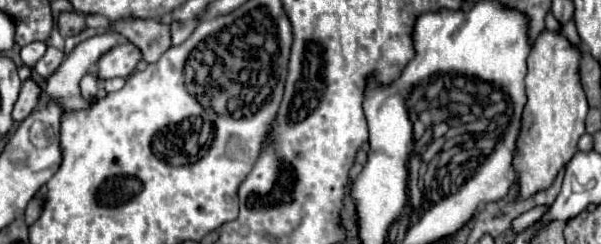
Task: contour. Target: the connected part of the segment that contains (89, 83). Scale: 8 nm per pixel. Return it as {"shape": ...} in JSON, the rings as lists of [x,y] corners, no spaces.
{"shape":[[[87,73],[87,75],[81,79],[79,87],[81,87],[81,95],[83,95],[83,99],[91,101],[91,99],[95,99],[95,95],[97,95],[99,79],[95,79],[95,73]]]}

